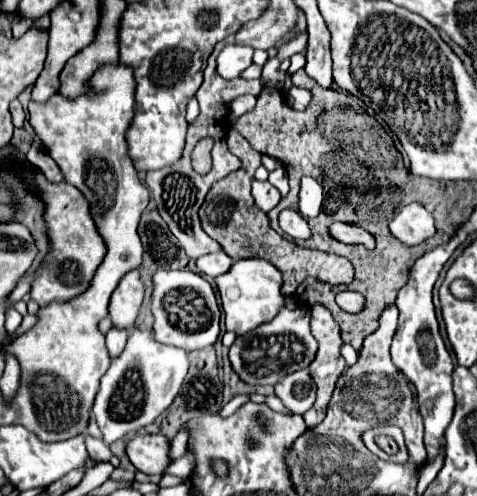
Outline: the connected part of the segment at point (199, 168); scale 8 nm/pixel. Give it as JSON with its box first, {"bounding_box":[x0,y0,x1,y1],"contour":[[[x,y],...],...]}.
{"bounding_box":[192,137,212,173],"contour":[[[206,137],[206,139],[200,139],[194,153],[192,153],[192,167],[196,173],[208,173],[212,169],[212,157],[210,157],[210,151],[212,151],[212,139]]]}

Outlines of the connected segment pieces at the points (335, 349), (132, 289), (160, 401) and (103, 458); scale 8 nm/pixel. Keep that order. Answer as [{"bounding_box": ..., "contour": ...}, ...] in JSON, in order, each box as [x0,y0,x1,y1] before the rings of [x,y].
[{"bounding_box":[302,303,348,429],"contour":[[[314,303],[310,309],[312,309],[312,331],[314,331],[314,337],[318,339],[320,347],[318,347],[318,355],[316,355],[314,363],[310,365],[310,373],[314,375],[314,381],[316,381],[316,385],[318,385],[318,399],[316,399],[314,407],[302,415],[308,429],[312,429],[312,427],[316,427],[316,425],[320,425],[320,423],[324,421],[326,409],[328,409],[328,401],[330,401],[332,391],[334,391],[334,387],[336,387],[338,375],[342,375],[344,369],[348,367],[346,361],[344,361],[344,357],[342,357],[342,353],[340,353],[340,349],[342,349],[342,345],[344,345],[344,339],[342,339],[342,335],[340,335],[340,325],[334,321],[334,317],[332,317],[332,313],[328,311],[328,307],[324,307],[324,305],[320,305],[320,303]]]},{"bounding_box":[108,269,144,329],"contour":[[[132,269],[120,279],[118,287],[110,297],[108,313],[112,323],[122,329],[134,327],[138,309],[142,305],[142,297],[144,297],[144,285],[140,281],[140,271]]]},{"bounding_box":[92,327,188,445],"contour":[[[134,327],[124,351],[112,359],[108,373],[102,377],[92,409],[104,435],[104,443],[110,445],[120,437],[150,425],[158,415],[162,415],[180,393],[188,367],[188,353],[184,349],[162,345],[154,339],[152,331]]]},{"bounding_box":[86,437,112,463],"contour":[[[86,437],[86,447],[88,447],[90,457],[96,459],[96,463],[106,463],[106,461],[110,461],[110,457],[112,457],[110,449],[108,449],[100,439]]]}]

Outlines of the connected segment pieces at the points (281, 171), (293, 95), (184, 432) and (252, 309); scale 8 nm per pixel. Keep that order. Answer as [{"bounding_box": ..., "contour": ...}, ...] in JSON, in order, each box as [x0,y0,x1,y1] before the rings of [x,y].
[{"bounding_box":[270,165,290,197],"contour":[[[282,165],[276,167],[274,171],[270,171],[270,183],[276,185],[276,189],[280,191],[282,197],[290,191],[290,185],[288,185],[288,173],[286,173],[286,169],[284,169]]]},{"bounding_box":[285,71,312,111],"contour":[[[287,71],[285,80],[286,99],[288,99],[288,103],[290,103],[294,109],[304,111],[304,109],[308,107],[310,99],[312,99],[312,93],[310,93],[308,89],[304,89],[304,87],[294,87],[290,76],[291,74]]]},{"bounding_box":[169,427,188,460],"contour":[[[182,427],[178,434],[171,441],[169,456],[171,460],[176,460],[183,456],[188,441],[188,430]]]},{"bounding_box":[214,259,286,335],"contour":[[[242,259],[236,261],[228,273],[214,279],[222,309],[226,315],[226,331],[234,331],[236,335],[246,335],[256,327],[268,323],[278,315],[278,311],[286,305],[284,295],[280,293],[282,287],[282,273],[264,259]]]}]

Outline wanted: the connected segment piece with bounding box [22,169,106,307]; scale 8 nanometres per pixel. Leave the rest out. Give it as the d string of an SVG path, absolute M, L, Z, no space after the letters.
M22 169L22 175L32 185L32 189L44 199L46 235L52 241L52 253L46 257L46 263L30 289L32 301L36 301L40 307L46 307L54 301L56 303L70 301L76 295L84 293L86 287L90 287L90 281L106 255L106 243L90 215L90 203L74 185L68 183L54 185L40 171L32 169Z

